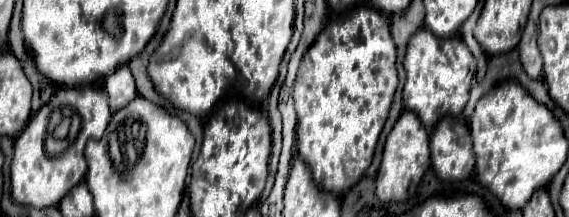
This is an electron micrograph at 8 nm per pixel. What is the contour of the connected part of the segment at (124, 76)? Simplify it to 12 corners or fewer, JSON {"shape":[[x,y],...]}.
{"shape":[[121,65],[105,77],[113,111],[137,97],[131,69]]}

